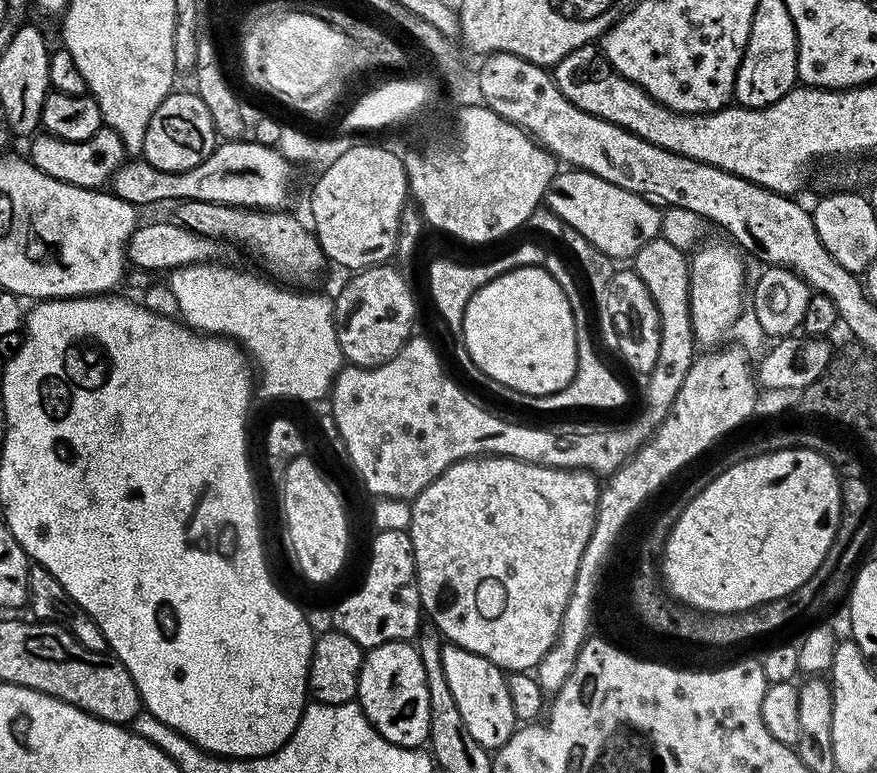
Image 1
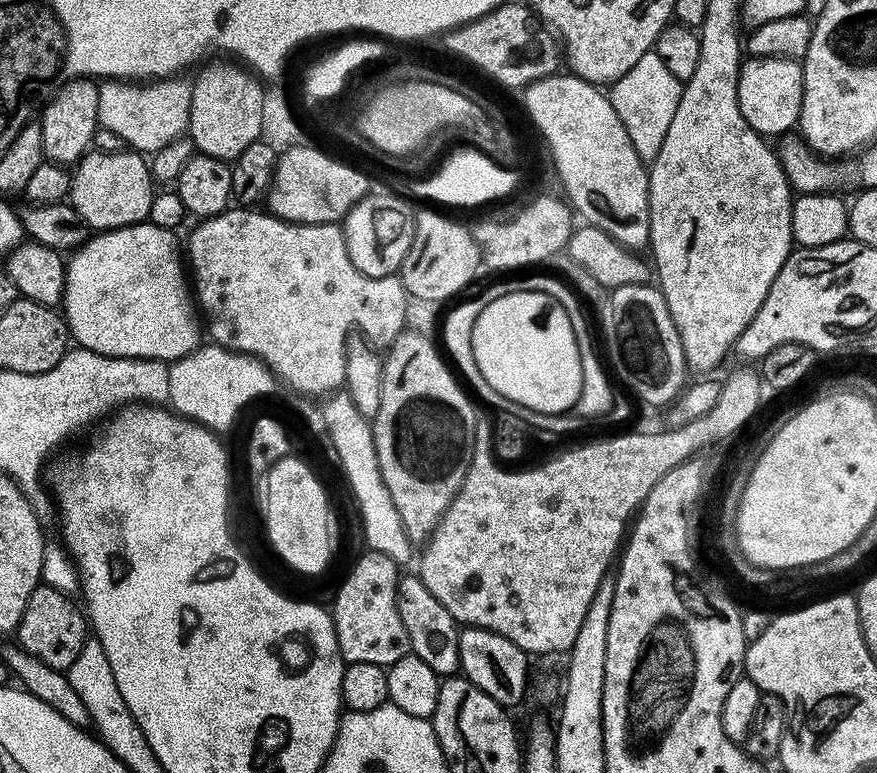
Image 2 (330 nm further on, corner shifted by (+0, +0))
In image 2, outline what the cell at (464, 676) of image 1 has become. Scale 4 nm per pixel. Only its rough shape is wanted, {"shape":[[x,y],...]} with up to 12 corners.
{"shape":[[416,574],[396,585],[411,655],[461,671],[461,629]]}

